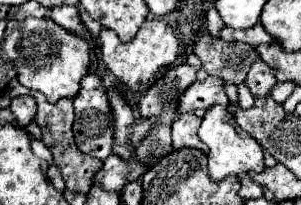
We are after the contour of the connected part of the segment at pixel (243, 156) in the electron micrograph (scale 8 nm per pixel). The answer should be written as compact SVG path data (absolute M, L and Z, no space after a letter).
M210 107L200 125L200 139L208 145L208 175L214 181L222 181L228 175L242 175L242 173L258 173L264 171L264 153L256 139L252 139L246 131L242 131L234 123L234 115L228 113L226 107Z

